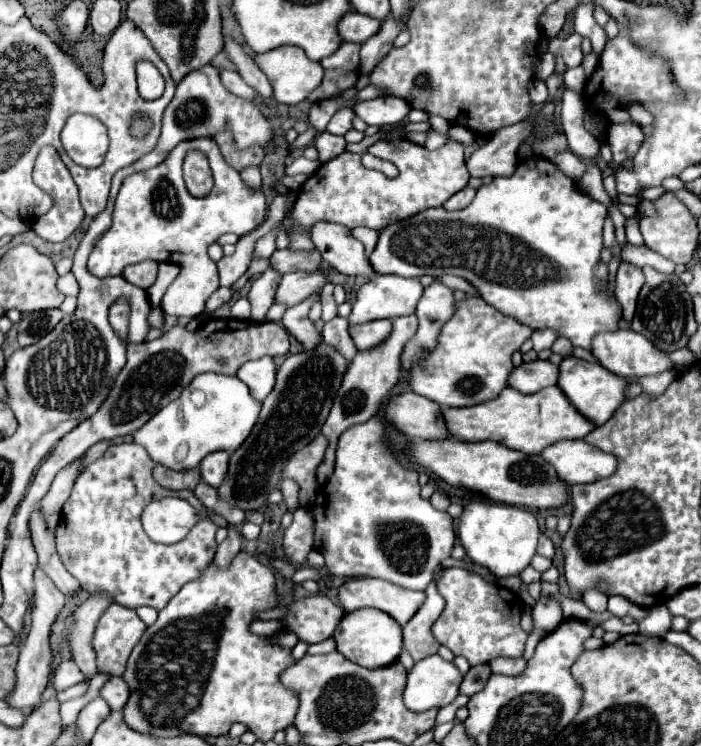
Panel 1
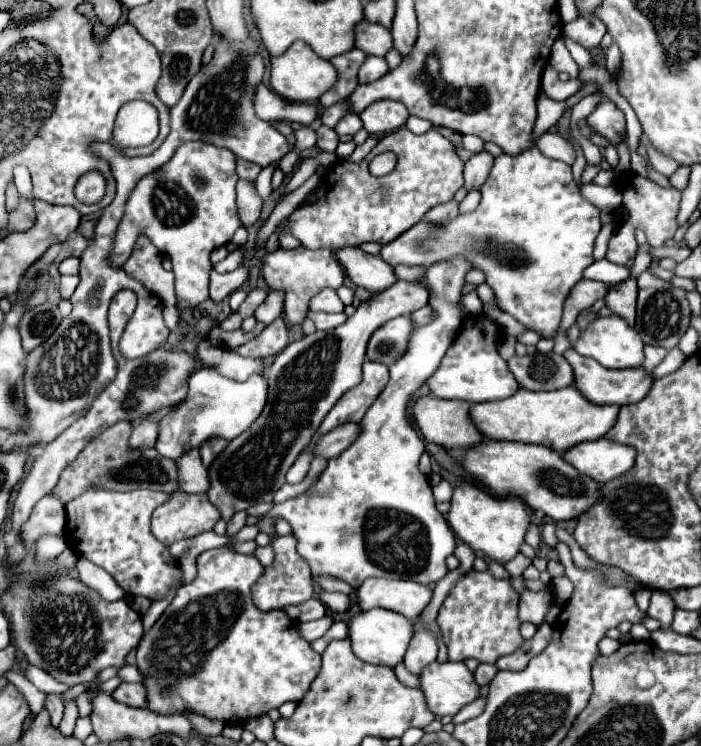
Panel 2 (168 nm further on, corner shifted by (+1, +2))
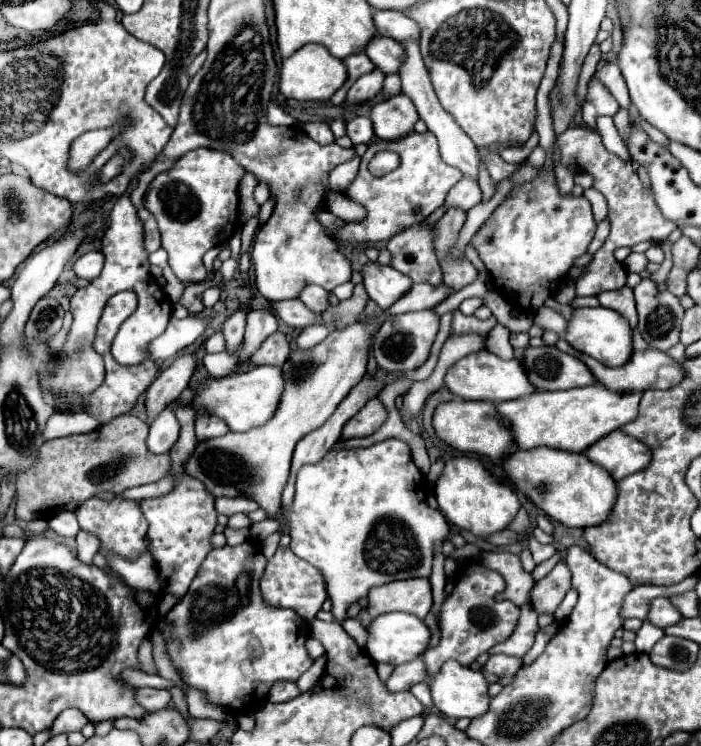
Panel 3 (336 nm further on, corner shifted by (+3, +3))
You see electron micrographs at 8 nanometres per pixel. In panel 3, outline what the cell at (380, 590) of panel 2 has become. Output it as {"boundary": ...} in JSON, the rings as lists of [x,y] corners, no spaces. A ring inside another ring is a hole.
{"boundary":[[[427,578],[397,580],[375,586],[369,590],[367,600],[369,600],[367,612],[371,614],[371,618],[385,612],[401,610],[423,620],[433,606],[431,584]]]}

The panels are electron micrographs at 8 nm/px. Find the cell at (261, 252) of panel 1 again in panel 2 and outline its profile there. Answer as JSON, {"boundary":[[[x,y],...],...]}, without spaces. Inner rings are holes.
{"boundary":[[[401,127],[383,135],[363,161],[337,161],[333,173],[329,167],[323,173],[317,191],[313,191],[307,201],[289,215],[289,219],[279,223],[279,233],[289,229],[307,249],[359,247],[369,241],[385,245],[399,237],[399,233],[411,229],[411,225],[419,223],[431,207],[453,199],[461,187],[463,161],[451,141],[435,129],[415,135]],[[383,151],[393,151],[397,155],[397,167],[385,177],[373,177],[367,165]]]}

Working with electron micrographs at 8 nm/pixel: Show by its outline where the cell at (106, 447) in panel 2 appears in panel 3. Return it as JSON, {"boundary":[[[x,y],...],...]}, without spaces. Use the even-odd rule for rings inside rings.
{"boundary":[[[133,414],[119,416],[107,424],[101,424],[93,432],[65,436],[57,440],[45,442],[37,452],[37,466],[17,474],[17,518],[35,520],[35,518],[51,518],[57,510],[75,510],[85,500],[93,498],[97,492],[121,494],[127,488],[143,486],[157,482],[169,472],[169,454],[153,454],[147,450],[147,424]]]}

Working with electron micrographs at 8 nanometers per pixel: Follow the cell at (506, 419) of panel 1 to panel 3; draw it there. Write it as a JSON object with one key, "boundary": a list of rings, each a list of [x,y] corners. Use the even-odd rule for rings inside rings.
{"boundary":[[[593,384],[559,392],[533,392],[525,398],[507,400],[497,404],[497,414],[509,422],[509,432],[513,432],[511,436],[517,448],[549,446],[567,452],[585,452],[599,438],[635,420],[639,398],[641,392],[617,394]]]}

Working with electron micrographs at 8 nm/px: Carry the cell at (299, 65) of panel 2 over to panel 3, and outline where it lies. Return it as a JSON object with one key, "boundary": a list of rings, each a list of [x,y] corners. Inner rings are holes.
{"boundary":[[[305,44],[303,48],[299,48],[281,62],[277,86],[285,98],[295,98],[299,102],[327,102],[333,96],[333,92],[341,88],[345,80],[347,80],[347,70],[341,60],[333,58],[319,44]]]}

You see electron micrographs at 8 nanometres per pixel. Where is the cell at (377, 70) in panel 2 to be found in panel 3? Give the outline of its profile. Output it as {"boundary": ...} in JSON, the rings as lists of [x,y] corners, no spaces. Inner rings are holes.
{"boundary":[[[375,68],[375,70],[369,72],[369,74],[363,74],[363,76],[351,86],[351,90],[349,90],[349,94],[347,94],[347,100],[349,100],[349,102],[367,100],[369,96],[373,96],[373,92],[379,92],[379,90],[383,88],[383,78],[385,78],[385,74],[383,74],[379,68]]]}

